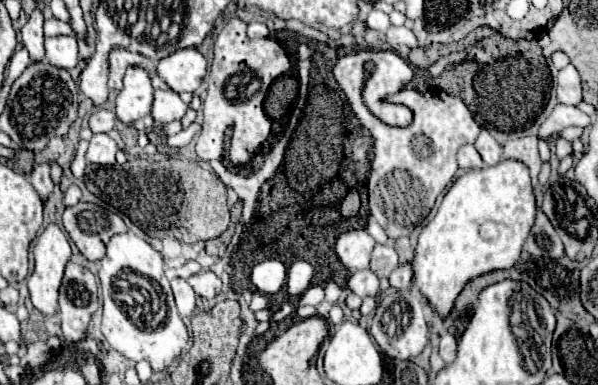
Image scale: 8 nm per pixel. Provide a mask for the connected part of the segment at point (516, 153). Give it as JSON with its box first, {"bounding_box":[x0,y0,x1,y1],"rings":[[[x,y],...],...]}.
{"bounding_box":[502,135,540,187],"rings":[[[530,135],[530,137],[522,137],[522,139],[514,139],[514,141],[506,141],[502,147],[502,157],[504,159],[518,159],[522,163],[526,163],[530,167],[530,175],[532,175],[532,183],[536,187],[538,179],[538,171],[540,171],[540,155],[538,155],[538,137]]]}

